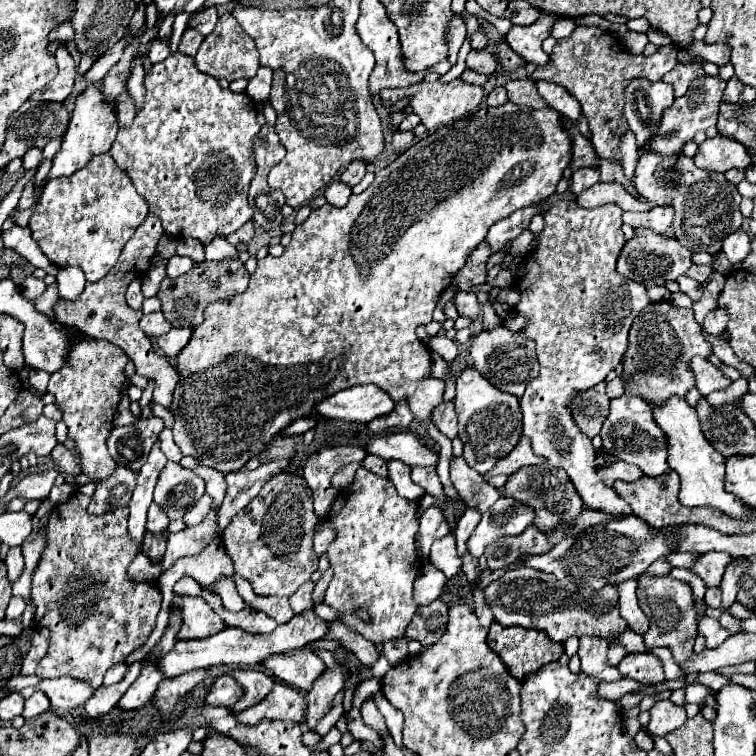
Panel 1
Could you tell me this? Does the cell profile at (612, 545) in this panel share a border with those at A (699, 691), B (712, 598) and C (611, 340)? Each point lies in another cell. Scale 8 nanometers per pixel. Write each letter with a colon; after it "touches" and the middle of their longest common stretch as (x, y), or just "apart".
A: apart
B: apart
C: touches (625, 516)

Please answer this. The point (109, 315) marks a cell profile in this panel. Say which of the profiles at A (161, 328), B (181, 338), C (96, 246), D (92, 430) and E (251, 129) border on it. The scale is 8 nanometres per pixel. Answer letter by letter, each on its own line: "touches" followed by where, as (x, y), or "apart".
A: touches (143, 330)
B: touches (161, 352)
C: touches (136, 229)
D: touches (113, 344)
E: touches (160, 221)

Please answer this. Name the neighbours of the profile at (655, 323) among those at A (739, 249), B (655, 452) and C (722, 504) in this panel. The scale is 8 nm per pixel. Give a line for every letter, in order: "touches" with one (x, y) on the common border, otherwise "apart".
A: apart
B: touches (638, 396)
C: touches (667, 398)

